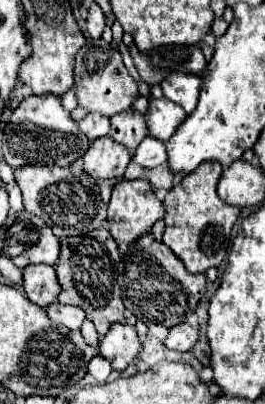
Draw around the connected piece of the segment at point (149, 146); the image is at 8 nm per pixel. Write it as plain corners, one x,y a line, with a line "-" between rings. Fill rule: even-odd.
145,137
139,147
133,151
133,157
131,157
135,163
139,163
141,167
145,169
151,169
151,167
157,167
157,165
163,165
167,161
167,153
165,153
165,143
163,141
157,141
153,137

